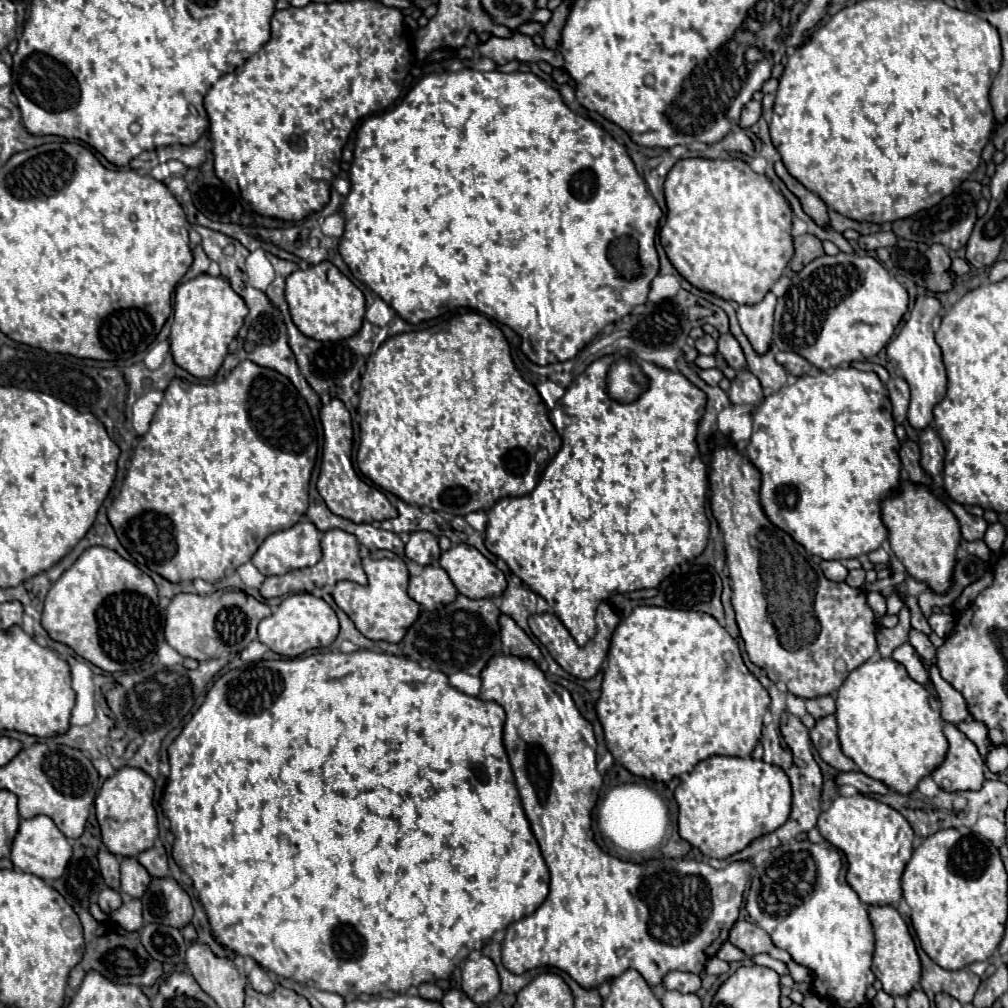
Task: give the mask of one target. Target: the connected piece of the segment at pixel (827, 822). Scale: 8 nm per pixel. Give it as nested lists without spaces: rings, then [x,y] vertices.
[[[863,794],[837,796],[829,810],[819,816],[817,828],[823,838],[843,850],[849,862],[847,882],[867,906],[893,906],[903,898],[901,874],[913,854],[915,832],[891,806]]]

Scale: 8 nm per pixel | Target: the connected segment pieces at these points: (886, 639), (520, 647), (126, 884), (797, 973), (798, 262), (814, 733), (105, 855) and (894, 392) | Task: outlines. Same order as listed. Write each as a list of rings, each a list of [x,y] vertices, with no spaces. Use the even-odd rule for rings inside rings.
[[[902,608],[899,612],[899,622],[894,628],[879,628],[877,631],[877,645],[879,656],[891,656],[891,652],[909,641],[910,624],[910,611],[907,608]]]
[[[501,614],[501,618],[499,618],[499,622],[501,622],[501,642],[503,642],[503,646],[511,652],[511,654],[515,654],[515,656],[527,656],[527,658],[533,658],[535,662],[539,662],[539,658],[541,658],[541,652],[539,652],[539,648],[531,642],[531,638],[517,626],[517,622],[511,618],[511,616],[507,616],[507,614]]]
[[[121,858],[121,892],[131,898],[141,898],[151,882],[149,872],[137,862],[137,858]]]
[[[789,962],[787,966],[789,966],[789,972],[791,972],[791,978],[793,978],[797,984],[813,978],[813,974],[811,974],[805,966],[801,966],[801,964],[797,964],[797,962]]]
[[[803,234],[795,240],[795,254],[791,258],[791,270],[793,272],[799,272],[803,266],[807,266],[809,262],[813,262],[813,258],[819,258],[823,256],[823,246],[821,246],[821,240],[811,236],[811,234]]]
[[[827,716],[827,718],[817,720],[815,728],[811,730],[811,742],[813,742],[815,750],[819,752],[821,760],[825,760],[835,770],[839,770],[839,772],[855,770],[855,762],[841,752],[835,716]]]
[[[103,844],[97,852],[99,864],[101,864],[101,874],[105,878],[105,884],[113,890],[119,890],[119,858],[115,854],[111,854]]]
[[[891,378],[887,390],[893,402],[893,418],[897,424],[903,424],[907,420],[907,408],[909,408],[909,386],[901,378]]]

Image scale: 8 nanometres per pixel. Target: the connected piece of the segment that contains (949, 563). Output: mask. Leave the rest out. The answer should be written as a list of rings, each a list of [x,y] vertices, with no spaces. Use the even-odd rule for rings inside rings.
[[[903,482],[899,492],[883,502],[883,524],[889,530],[889,542],[907,574],[925,582],[935,594],[947,594],[953,584],[955,554],[961,542],[959,522],[953,512],[925,486]]]

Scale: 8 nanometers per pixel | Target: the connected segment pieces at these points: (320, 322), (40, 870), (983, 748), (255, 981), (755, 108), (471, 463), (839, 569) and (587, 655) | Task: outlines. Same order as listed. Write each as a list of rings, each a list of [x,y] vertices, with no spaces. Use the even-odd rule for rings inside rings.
[[[319,262],[307,270],[295,270],[287,278],[285,298],[295,326],[315,340],[341,340],[357,334],[365,316],[363,292],[343,276],[331,262]]]
[[[33,816],[33,818],[21,820],[13,846],[11,846],[11,862],[15,868],[29,874],[37,874],[43,880],[57,880],[63,876],[69,858],[71,858],[71,844],[59,832],[59,828],[53,824],[51,818]]]
[[[971,720],[971,722],[961,722],[961,724],[957,724],[957,726],[959,726],[961,732],[967,734],[967,738],[969,738],[971,742],[975,742],[975,746],[979,748],[979,752],[981,752],[983,756],[987,756],[987,752],[993,750],[993,744],[991,744],[991,740],[989,740],[989,730],[987,730],[987,726],[985,726],[983,722]]]
[[[255,966],[247,974],[247,978],[249,978],[249,984],[253,986],[253,990],[257,990],[257,992],[271,992],[275,988],[273,980],[269,978],[269,972],[265,968],[261,968],[261,966]]]
[[[751,100],[751,102],[741,110],[739,126],[741,126],[741,128],[749,128],[749,126],[753,126],[759,118],[761,118],[761,102]]]
[[[467,312],[467,314],[455,314],[447,320],[437,322],[431,328],[415,330],[415,332],[403,332],[387,338],[371,358],[367,358],[367,370],[361,376],[361,388],[359,388],[359,414],[361,414],[361,440],[357,450],[357,466],[363,476],[367,476],[371,482],[375,482],[379,488],[395,494],[403,502],[415,504],[415,506],[427,506],[435,512],[447,512],[457,516],[467,516],[475,510],[489,510],[497,500],[505,496],[525,496],[529,494],[539,480],[539,464],[535,462],[535,454],[539,448],[547,448],[549,456],[555,456],[561,448],[561,436],[557,434],[555,426],[549,420],[549,408],[545,406],[543,398],[539,396],[537,388],[529,382],[525,382],[515,368],[509,352],[509,344],[503,336],[503,332],[483,314]]]
[[[823,560],[819,566],[823,568],[825,576],[827,576],[829,580],[833,580],[833,582],[843,582],[843,580],[847,578],[847,574],[849,574],[849,570],[847,570],[847,568],[843,566],[843,562],[839,562],[839,560],[831,560],[831,562]]]
[[[601,604],[601,608],[599,608],[599,628],[597,628],[595,636],[585,646],[577,646],[573,636],[567,632],[563,622],[555,614],[545,612],[545,614],[533,614],[529,618],[529,628],[537,636],[537,640],[549,650],[549,654],[561,664],[561,668],[565,672],[575,674],[577,678],[593,678],[601,670],[601,664],[603,664],[603,660],[607,656],[607,650],[609,650],[609,644],[611,644],[611,632],[613,632],[615,624],[617,624],[617,620],[613,618],[613,610],[609,608],[609,604]]]

